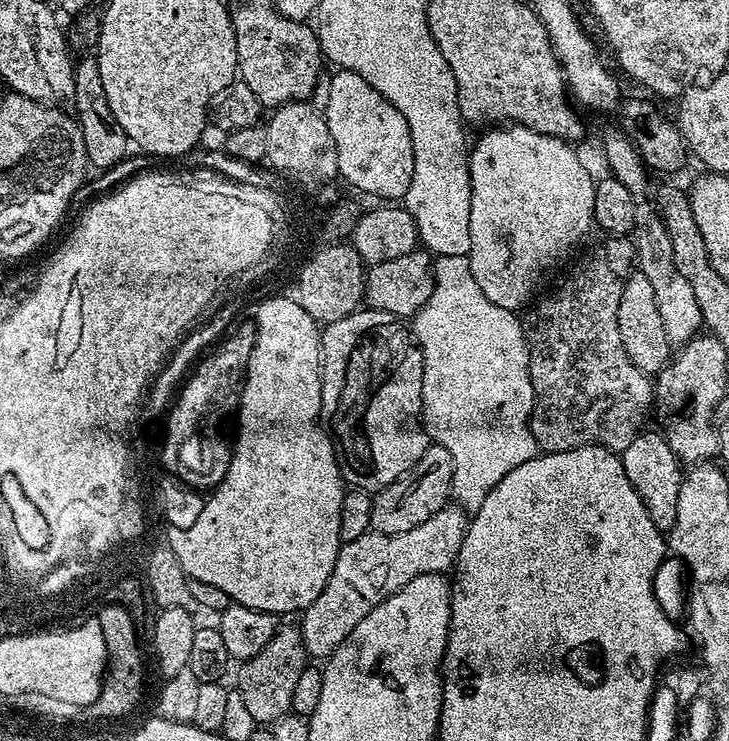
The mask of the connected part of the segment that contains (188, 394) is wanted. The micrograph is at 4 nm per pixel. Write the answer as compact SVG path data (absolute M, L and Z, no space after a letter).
M248 318L238 324L219 341L220 349L206 358L204 356L195 365L196 373L192 372L183 381L172 404L175 415L169 418L162 432L159 463L175 479L197 490L217 488L222 478L226 478L226 470L230 466L233 446L230 433L240 411L244 377L248 374L250 354L256 341L255 319Z

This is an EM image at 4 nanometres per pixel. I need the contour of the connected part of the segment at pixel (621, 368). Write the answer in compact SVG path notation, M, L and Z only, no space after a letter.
M602 258L584 260L565 278L564 281L561 282L560 285L557 286L556 289L553 290L552 293L549 294L549 296L542 297L543 295L541 295L539 299L523 313L522 327L524 329L524 341L528 344L530 382L532 383L532 388L536 392L530 427L532 436L536 440L537 449L539 449L541 453L565 452L566 450L574 450L582 446L594 446L597 444L611 452L623 454L626 450L626 446L630 446L630 442L634 442L634 438L639 436L642 429L645 427L644 419L647 418L648 411L650 413L653 411L653 381L649 379L645 372L638 370L638 366L634 366L634 362L630 362L630 358L622 346L622 334L618 334L618 302L620 301L621 287L621 277L615 276L614 273L611 272L610 266L606 266L606 262Z

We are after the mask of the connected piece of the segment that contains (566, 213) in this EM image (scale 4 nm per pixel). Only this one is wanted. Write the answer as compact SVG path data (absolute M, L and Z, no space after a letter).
M521 124L492 126L481 132L484 133L476 144L474 140L468 153L470 250L467 258L478 290L494 306L520 310L537 295L536 287L543 282L544 275L587 234L588 227L593 227L596 180L569 141L538 134Z

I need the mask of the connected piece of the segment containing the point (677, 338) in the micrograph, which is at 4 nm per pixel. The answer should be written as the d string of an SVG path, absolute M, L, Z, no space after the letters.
M641 199L637 203L636 228L630 233L630 239L636 247L638 271L654 290L654 302L658 302L658 314L662 314L668 343L673 346L687 344L702 328L698 301L694 299L694 290L690 290L690 282L678 274L678 266L674 264L674 246L670 246L670 234L666 234L666 226L651 199Z

